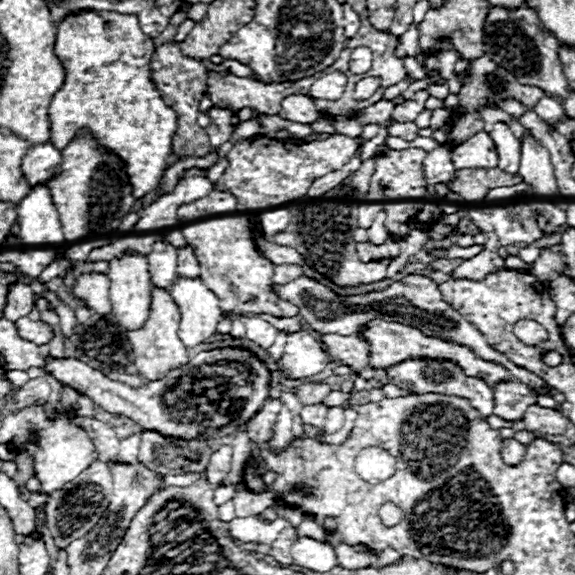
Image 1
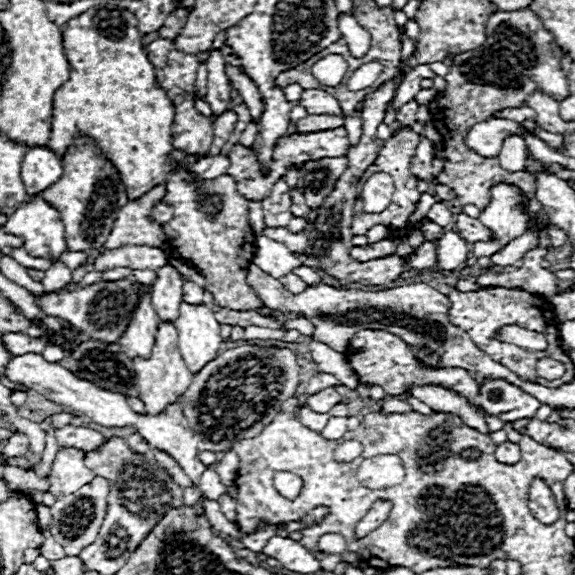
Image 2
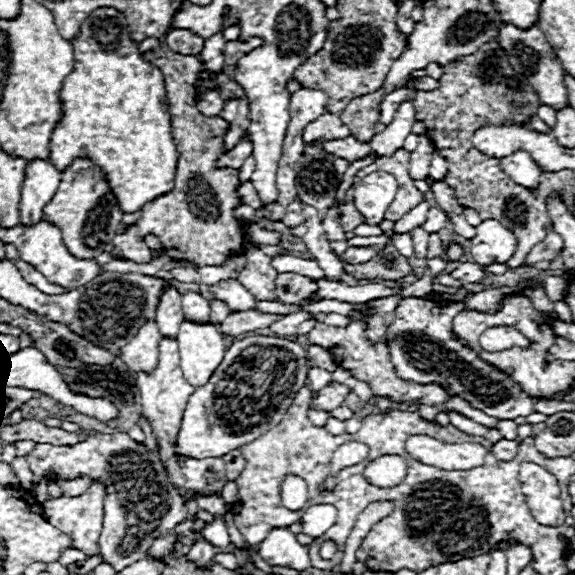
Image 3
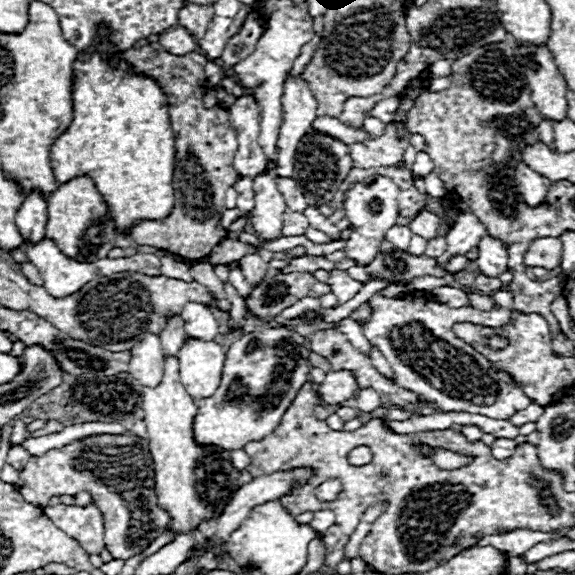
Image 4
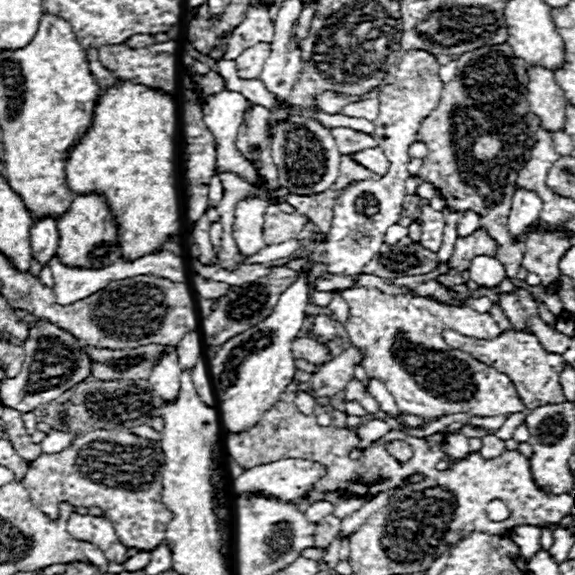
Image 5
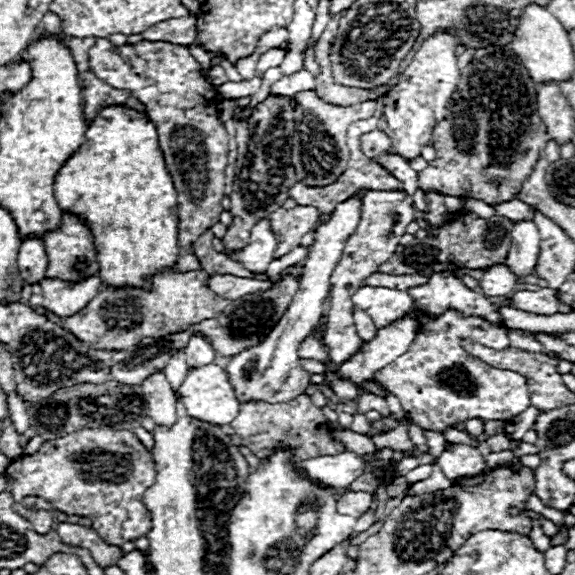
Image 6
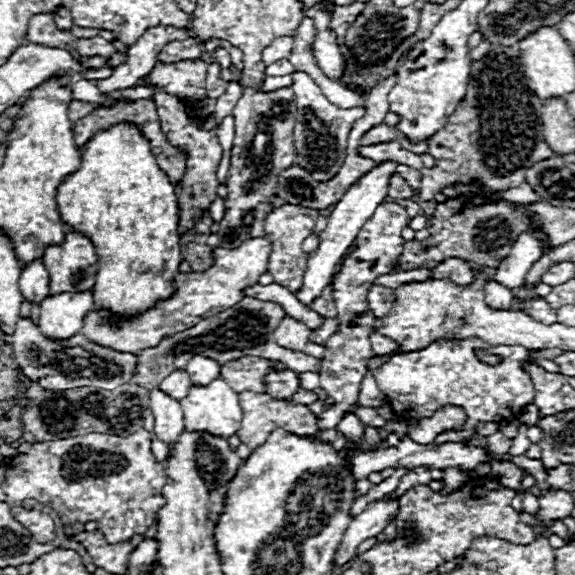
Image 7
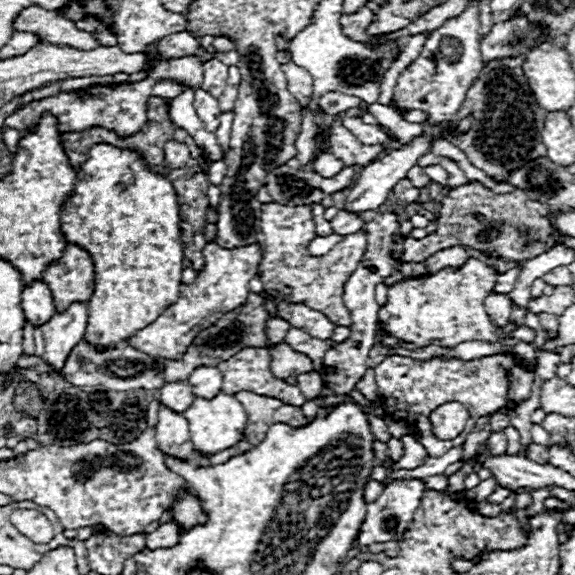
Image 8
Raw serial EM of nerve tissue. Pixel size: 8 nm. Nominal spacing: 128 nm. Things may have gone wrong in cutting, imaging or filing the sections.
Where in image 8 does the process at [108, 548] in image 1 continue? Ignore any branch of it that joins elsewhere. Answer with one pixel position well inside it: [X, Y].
[123, 487]

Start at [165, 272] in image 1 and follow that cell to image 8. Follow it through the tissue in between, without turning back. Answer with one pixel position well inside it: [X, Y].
[178, 395]

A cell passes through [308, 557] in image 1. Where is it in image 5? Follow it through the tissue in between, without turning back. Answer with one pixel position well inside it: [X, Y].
[254, 536]

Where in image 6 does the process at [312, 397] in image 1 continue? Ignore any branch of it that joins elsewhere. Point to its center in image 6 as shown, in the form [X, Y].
[391, 342]

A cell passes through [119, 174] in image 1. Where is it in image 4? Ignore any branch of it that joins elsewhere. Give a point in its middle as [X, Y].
[79, 221]

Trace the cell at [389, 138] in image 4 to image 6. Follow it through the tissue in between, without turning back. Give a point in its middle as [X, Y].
[397, 167]

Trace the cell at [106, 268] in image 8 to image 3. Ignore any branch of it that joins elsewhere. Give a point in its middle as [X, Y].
[115, 108]

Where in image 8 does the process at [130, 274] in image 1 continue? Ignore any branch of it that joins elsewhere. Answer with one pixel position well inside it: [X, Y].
[173, 429]

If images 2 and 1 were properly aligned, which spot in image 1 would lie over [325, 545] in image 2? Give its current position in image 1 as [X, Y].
[324, 539]

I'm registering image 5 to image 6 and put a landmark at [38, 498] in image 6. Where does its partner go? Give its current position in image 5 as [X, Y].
[49, 498]

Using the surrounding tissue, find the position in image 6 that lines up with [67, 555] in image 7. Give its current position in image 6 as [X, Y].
[67, 555]

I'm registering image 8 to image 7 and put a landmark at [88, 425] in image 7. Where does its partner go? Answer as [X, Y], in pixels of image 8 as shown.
[88, 425]

